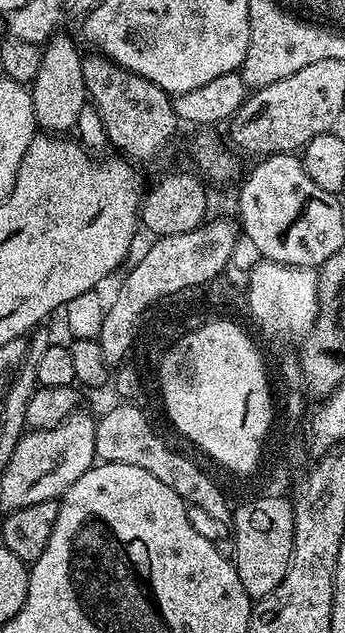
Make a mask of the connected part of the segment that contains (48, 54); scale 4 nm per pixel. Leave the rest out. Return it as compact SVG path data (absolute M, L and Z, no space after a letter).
M56 35L42 46L41 67L37 67L35 80L29 86L35 124L44 134L67 135L74 130L81 107L89 103L83 70L84 54L79 53L71 37Z

